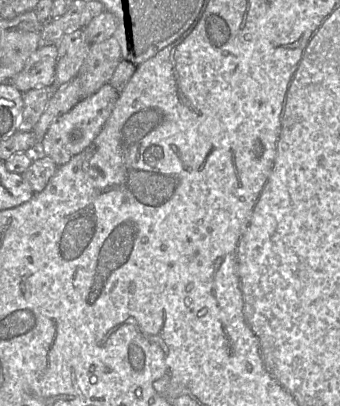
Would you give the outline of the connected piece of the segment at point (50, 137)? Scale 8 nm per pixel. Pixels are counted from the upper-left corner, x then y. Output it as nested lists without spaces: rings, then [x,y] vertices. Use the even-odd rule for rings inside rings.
[[[106,83],[94,94],[81,98],[69,112],[51,123],[42,140],[38,142],[41,156],[52,159],[57,167],[60,167],[85,150],[103,128],[116,104],[118,95],[113,87]]]

